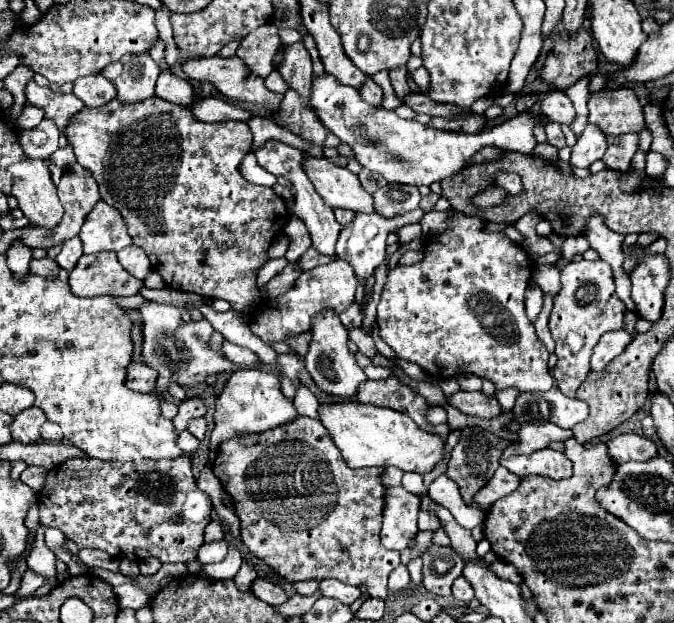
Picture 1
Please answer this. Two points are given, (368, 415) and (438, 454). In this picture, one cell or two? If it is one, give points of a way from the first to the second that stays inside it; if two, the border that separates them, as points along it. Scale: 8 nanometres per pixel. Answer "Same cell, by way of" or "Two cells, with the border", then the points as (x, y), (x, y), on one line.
Same cell, by way of (368, 423), (423, 461)

